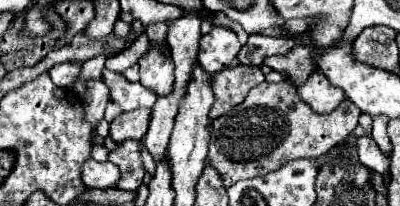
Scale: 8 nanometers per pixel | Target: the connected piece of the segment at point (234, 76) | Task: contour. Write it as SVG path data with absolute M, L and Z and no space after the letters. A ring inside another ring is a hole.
M237 65L233 69L223 69L221 73L215 73L211 77L215 103L211 107L209 117L217 119L231 111L235 105L239 105L253 87L263 83L261 77L263 77L261 69L245 65Z

